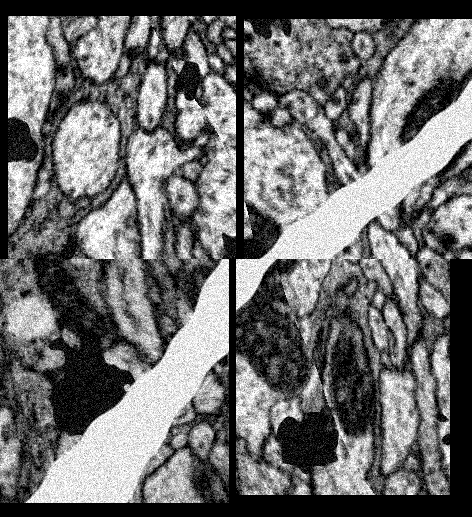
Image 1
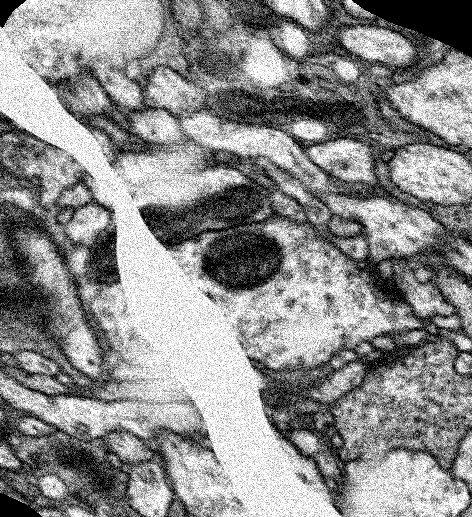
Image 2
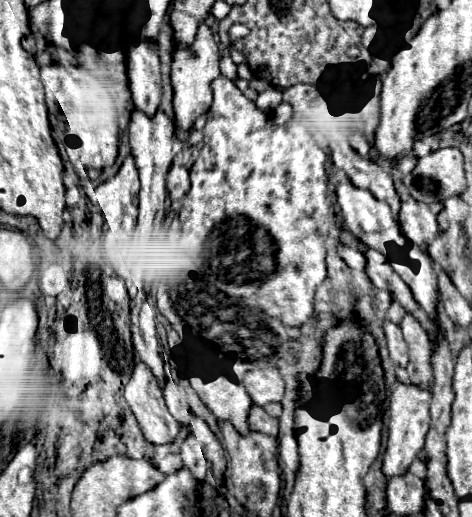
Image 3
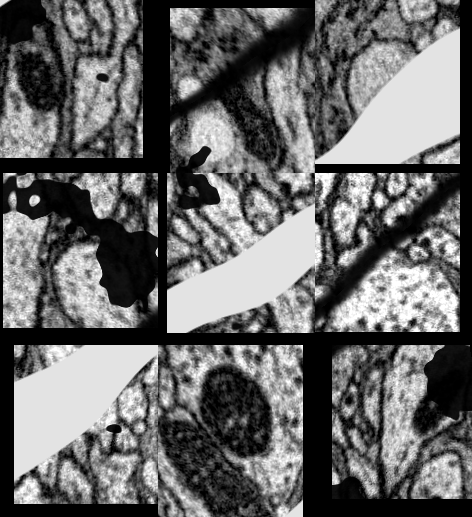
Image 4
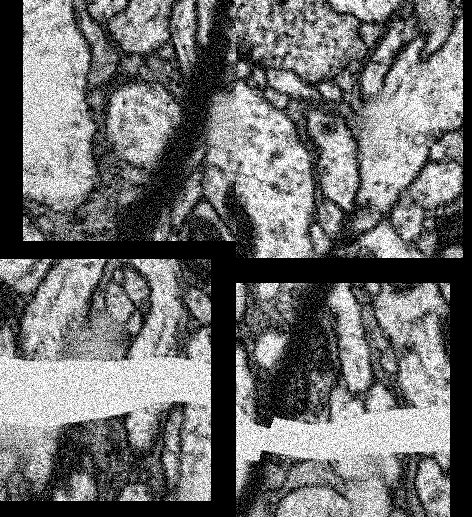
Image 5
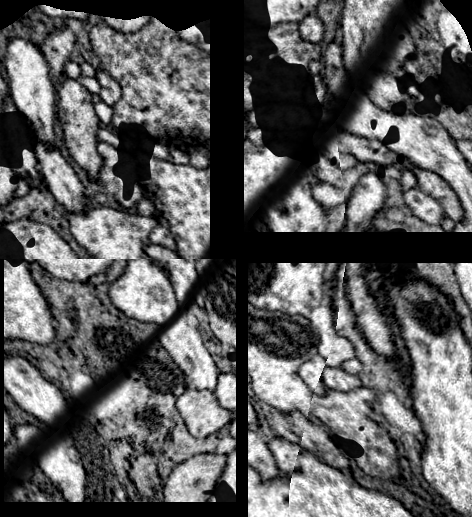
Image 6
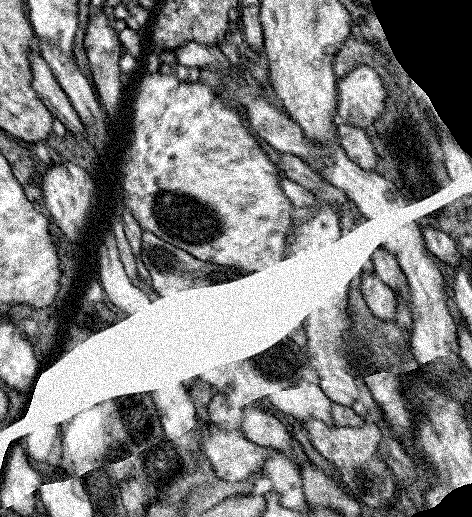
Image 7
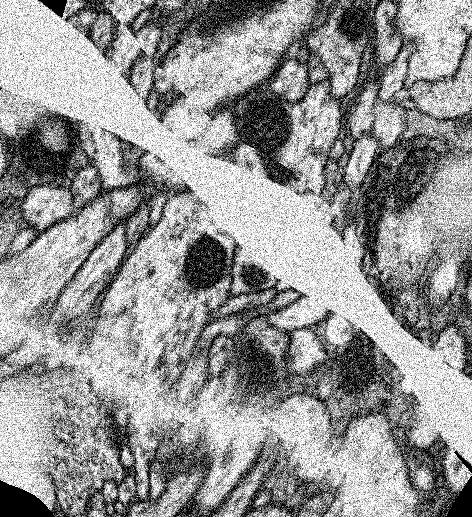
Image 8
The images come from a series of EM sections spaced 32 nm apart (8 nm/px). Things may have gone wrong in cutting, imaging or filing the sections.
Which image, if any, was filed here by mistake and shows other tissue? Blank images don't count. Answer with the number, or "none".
none

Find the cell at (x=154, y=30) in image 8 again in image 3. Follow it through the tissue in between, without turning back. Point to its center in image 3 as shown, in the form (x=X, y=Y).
(x=398, y=350)

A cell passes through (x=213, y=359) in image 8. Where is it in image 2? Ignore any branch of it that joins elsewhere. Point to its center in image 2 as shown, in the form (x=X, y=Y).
(x=340, y=226)

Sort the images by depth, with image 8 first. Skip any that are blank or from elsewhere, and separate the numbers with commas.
8, 5, 7, 2, 6, 4, 1, 3

